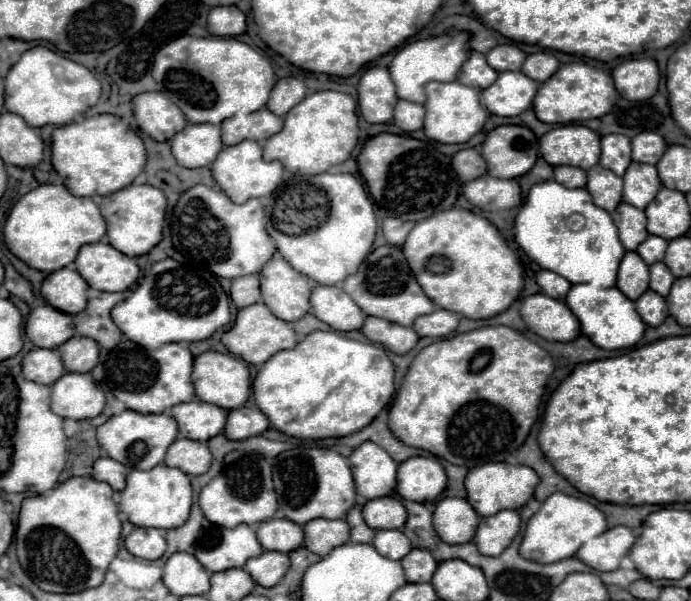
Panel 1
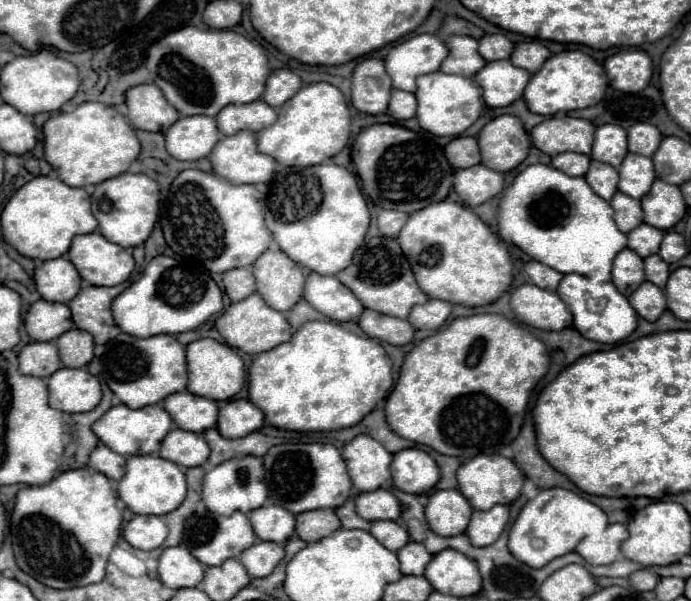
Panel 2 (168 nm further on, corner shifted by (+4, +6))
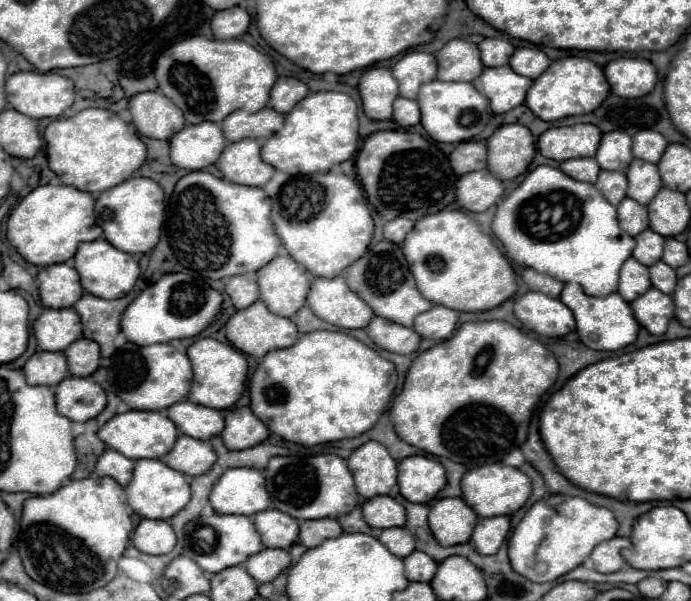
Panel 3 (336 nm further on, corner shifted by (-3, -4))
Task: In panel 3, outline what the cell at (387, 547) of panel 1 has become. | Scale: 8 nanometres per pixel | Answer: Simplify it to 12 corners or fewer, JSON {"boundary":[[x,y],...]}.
{"boundary":[[406,527],[384,529],[380,541],[400,559],[416,549]]}

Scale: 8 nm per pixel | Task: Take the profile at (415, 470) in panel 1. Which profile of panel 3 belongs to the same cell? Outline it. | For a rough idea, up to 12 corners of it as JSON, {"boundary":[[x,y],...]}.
{"boundary":[[412,455],[398,463],[400,495],[430,503],[446,485],[444,467]]}

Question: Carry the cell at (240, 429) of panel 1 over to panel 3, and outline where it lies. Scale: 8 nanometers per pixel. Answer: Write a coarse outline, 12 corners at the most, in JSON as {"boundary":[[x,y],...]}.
{"boundary":[[250,407],[230,409],[222,441],[248,449],[268,437]]}

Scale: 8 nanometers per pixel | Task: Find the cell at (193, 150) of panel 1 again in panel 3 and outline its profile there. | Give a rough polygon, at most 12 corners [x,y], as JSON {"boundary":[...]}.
{"boundary":[[218,123],[186,125],[170,139],[176,167],[214,165],[226,147]]}

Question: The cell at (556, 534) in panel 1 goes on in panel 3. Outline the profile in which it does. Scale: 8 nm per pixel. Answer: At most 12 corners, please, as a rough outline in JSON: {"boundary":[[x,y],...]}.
{"boundary":[[536,501],[508,539],[512,569],[556,581],[616,537],[606,507]]}

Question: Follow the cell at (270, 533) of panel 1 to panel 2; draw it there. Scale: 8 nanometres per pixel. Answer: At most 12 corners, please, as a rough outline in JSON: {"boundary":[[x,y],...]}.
{"boundary":[[277,505],[249,513],[261,541],[283,545],[295,533],[295,517]]}

